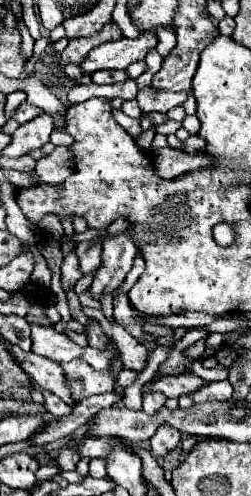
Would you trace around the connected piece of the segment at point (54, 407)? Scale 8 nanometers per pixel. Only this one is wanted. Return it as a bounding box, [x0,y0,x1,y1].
[44,391,72,417]

